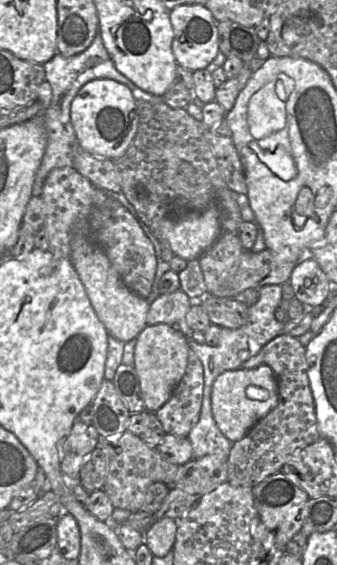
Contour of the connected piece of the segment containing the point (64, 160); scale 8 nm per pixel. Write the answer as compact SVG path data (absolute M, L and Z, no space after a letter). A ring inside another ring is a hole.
M98 32L91 45L83 52L71 57L64 57L56 53L53 58L42 64L45 70L45 80L52 88L52 100L50 106L44 111L44 125L47 133L47 144L41 164L37 170L32 196L41 196L43 184L51 170L62 167L72 167L72 153L76 141L72 126L70 109L71 103L78 91L87 82L94 79L112 79L126 85L137 102L163 103L163 96L147 93L137 87L131 80L121 74L115 67L107 52L103 39Z

